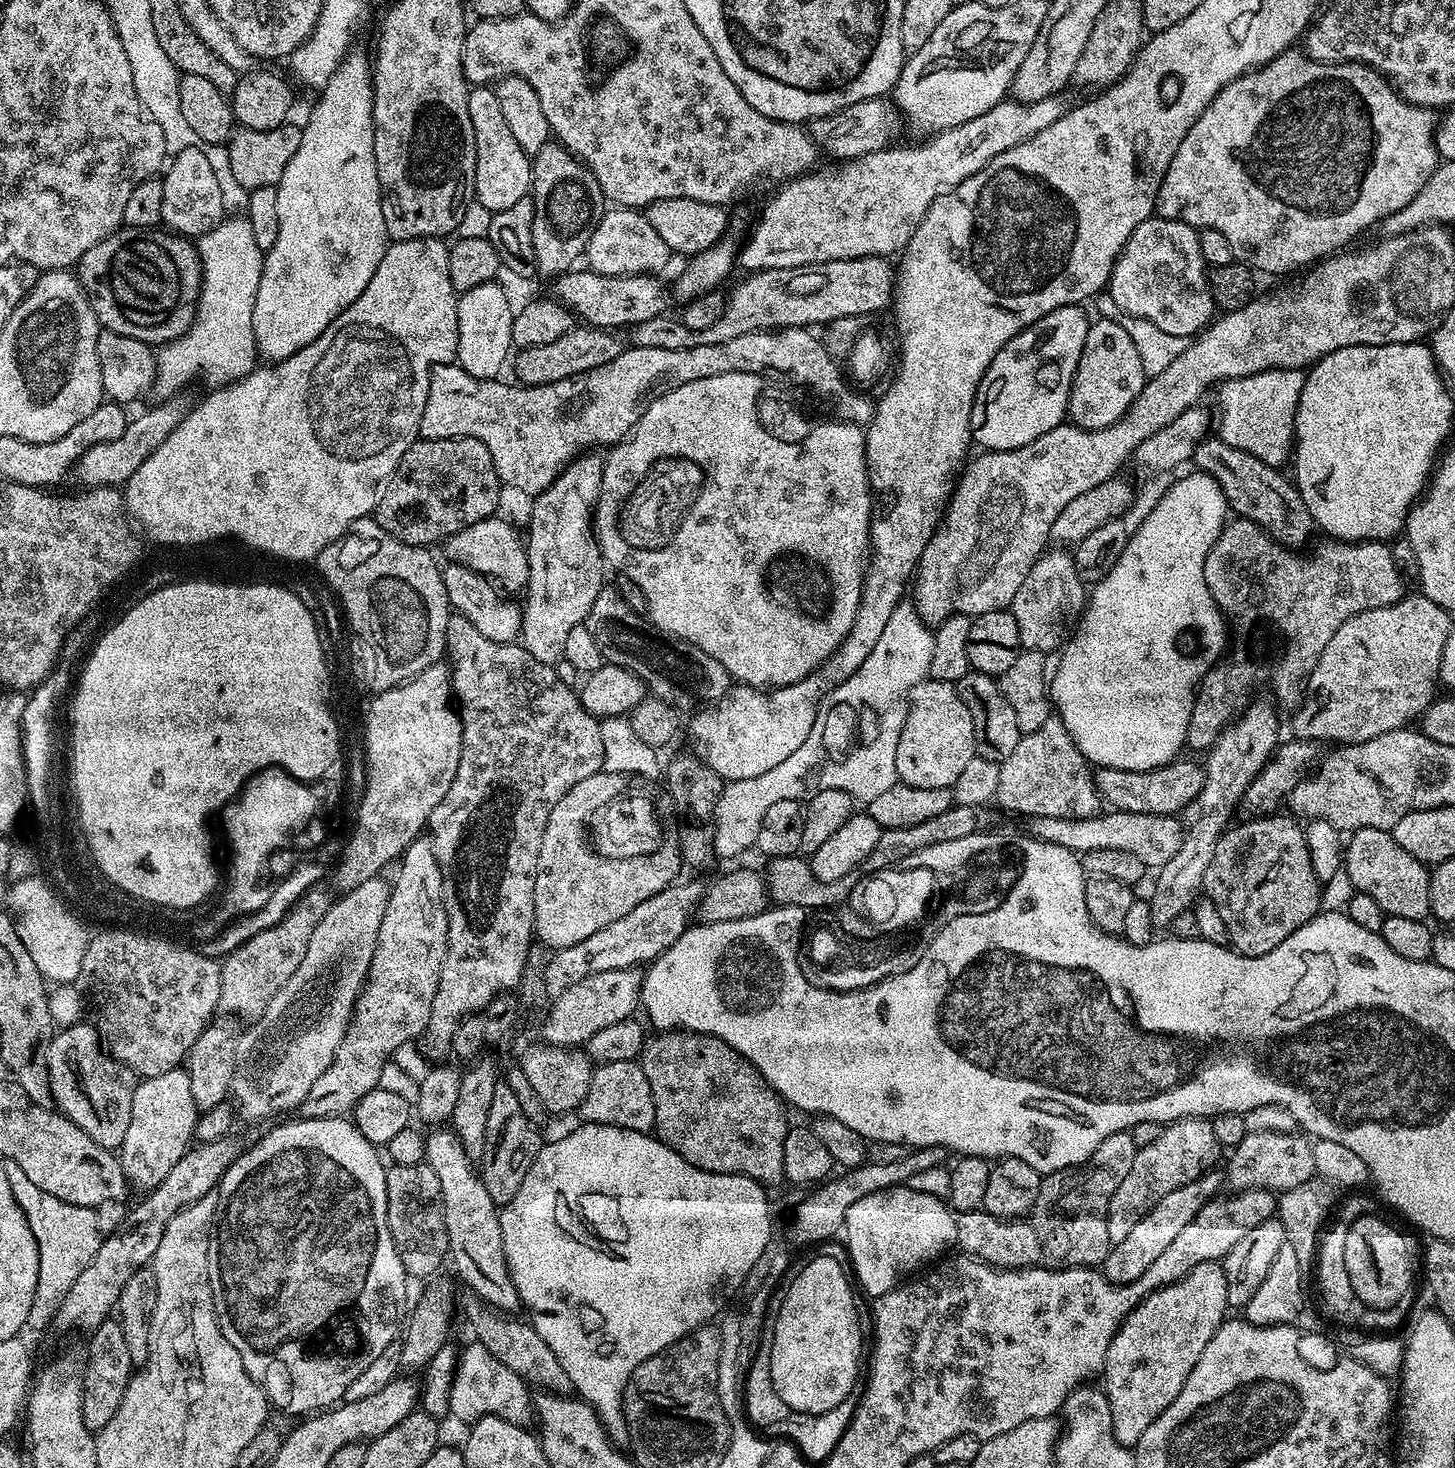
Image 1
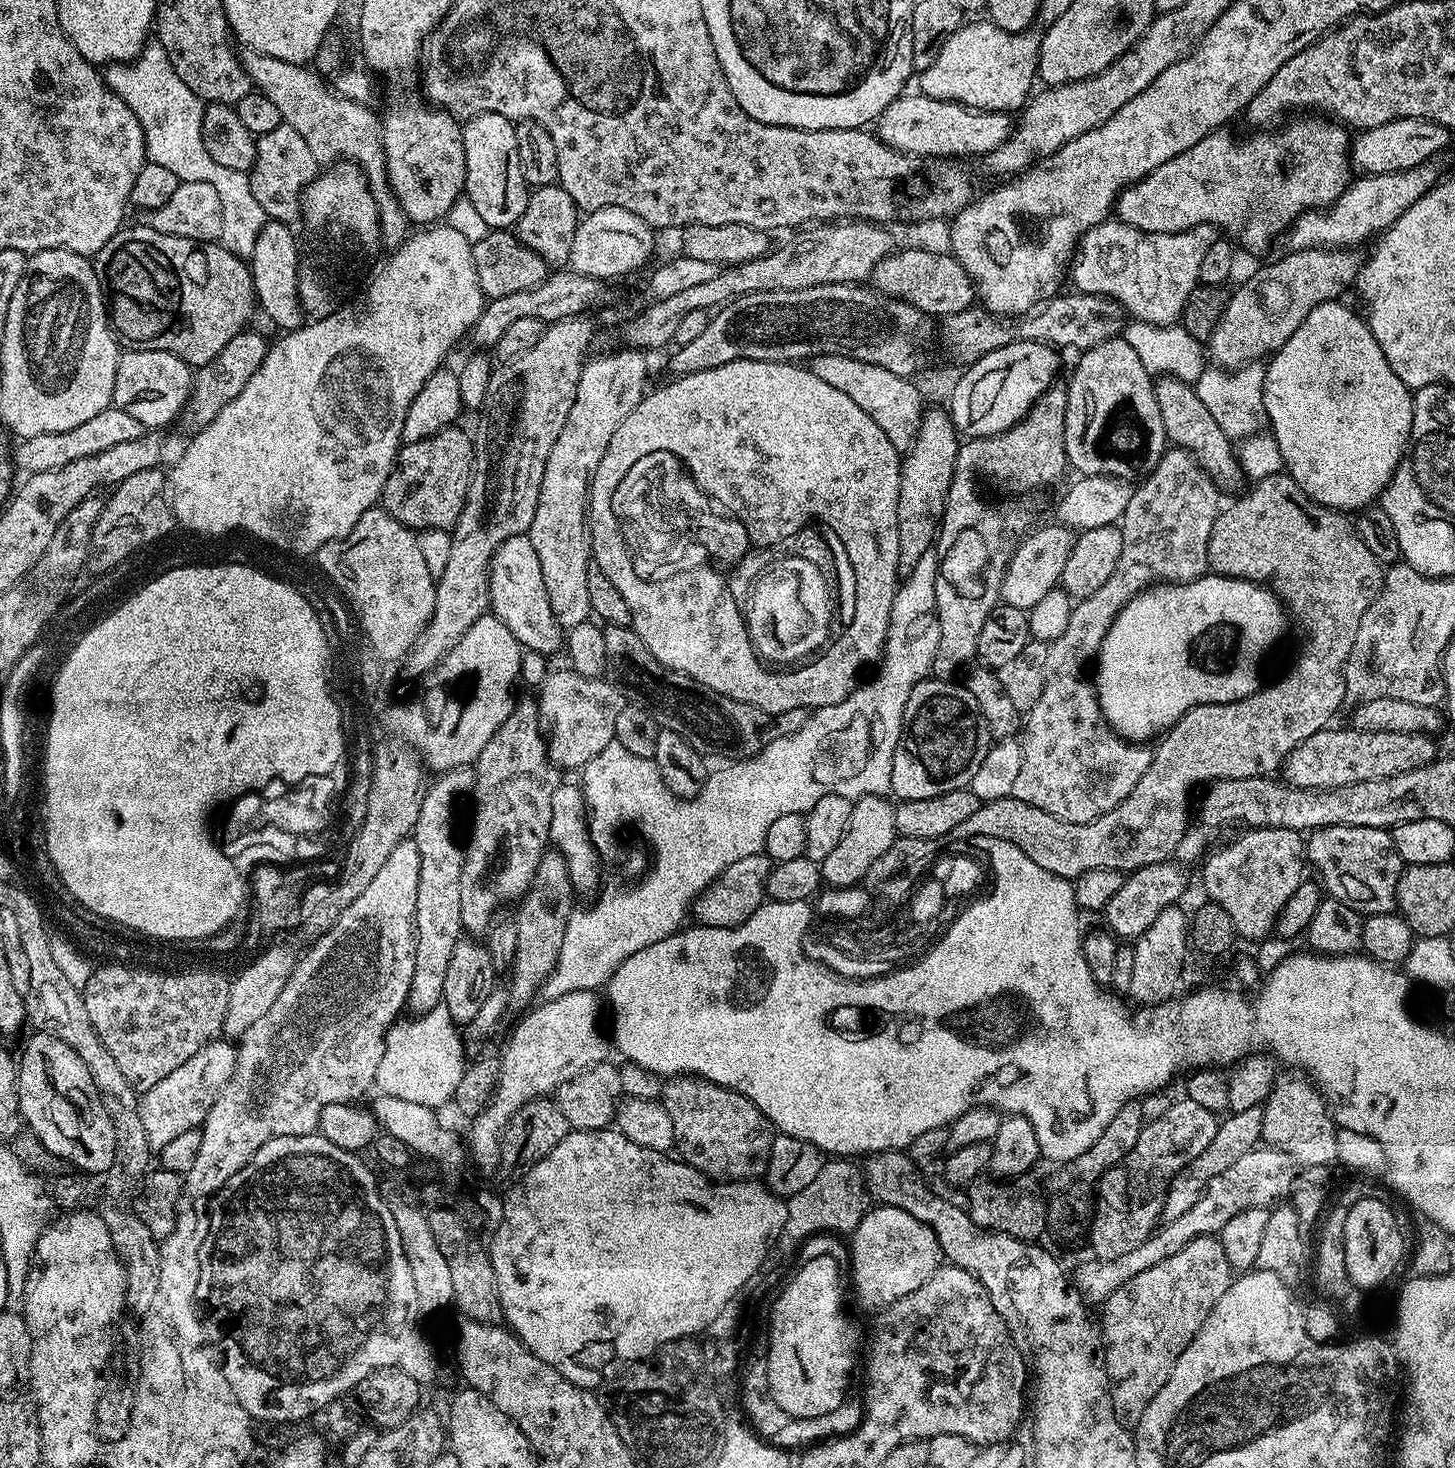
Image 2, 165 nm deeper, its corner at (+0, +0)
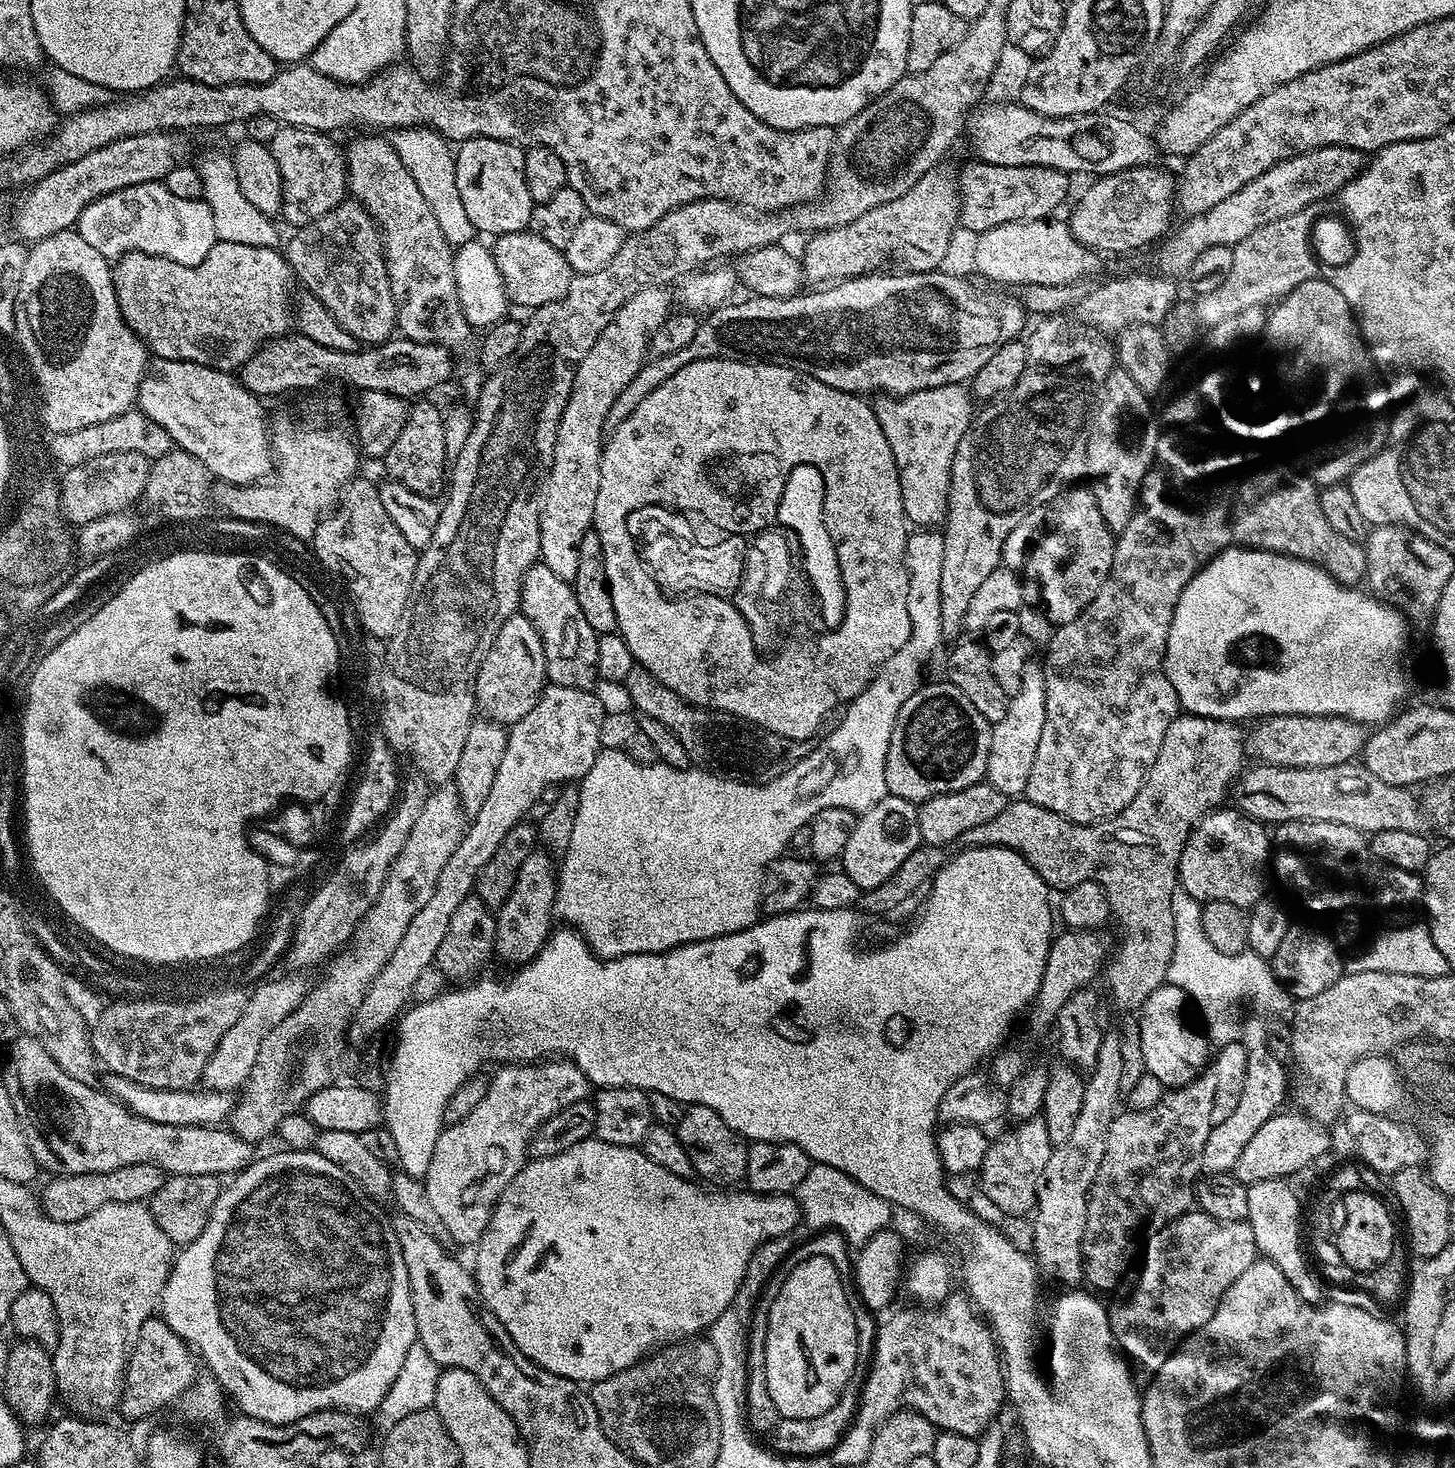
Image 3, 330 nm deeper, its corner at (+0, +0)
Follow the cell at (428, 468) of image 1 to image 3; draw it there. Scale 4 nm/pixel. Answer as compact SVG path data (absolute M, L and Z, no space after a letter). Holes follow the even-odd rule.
M428 398L417 399L409 407L406 426L402 426L402 434L394 438L390 450L382 458L382 464L388 467L387 475L391 479L409 487L416 494L439 497L445 491L446 469L450 464L446 458L444 412L436 409Z

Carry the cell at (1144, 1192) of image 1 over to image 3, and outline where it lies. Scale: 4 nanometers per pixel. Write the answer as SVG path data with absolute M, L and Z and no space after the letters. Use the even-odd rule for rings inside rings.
M1205 1070L1190 1083L1165 1091L1164 1097L1155 1106L1150 1106L1150 1110L1141 1112L1124 1110L1112 1119L1110 1130L1106 1134L1106 1154L1102 1154L1102 1166L1088 1192L1086 1206L1082 1254L1084 1280L1089 1289L1100 1294L1119 1289L1120 1279L1124 1275L1125 1277L1129 1275L1148 1237L1193 1207L1194 1189L1202 1175L1202 1149L1206 1147L1206 1138L1210 1138L1213 1125L1210 1118L1213 1110L1214 1074L1211 1070Z

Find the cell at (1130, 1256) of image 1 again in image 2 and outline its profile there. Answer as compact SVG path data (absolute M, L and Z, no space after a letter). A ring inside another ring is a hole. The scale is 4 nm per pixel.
M1258 1107L1225 1115L1217 1123L1216 1133L1210 1146L1206 1146L1206 1150L1202 1150L1202 1154L1198 1154L1198 1158L1194 1158L1194 1162L1187 1164L1170 1182L1168 1193L1164 1199L1163 1223L1170 1224L1176 1218L1181 1217L1186 1210L1192 1209L1194 1202L1198 1202L1198 1198L1202 1198L1202 1194L1214 1177L1222 1174L1222 1170L1226 1170L1229 1166L1234 1166L1234 1162L1238 1162L1238 1158L1242 1158L1242 1154L1250 1154L1250 1150L1261 1143L1263 1117L1264 1109Z

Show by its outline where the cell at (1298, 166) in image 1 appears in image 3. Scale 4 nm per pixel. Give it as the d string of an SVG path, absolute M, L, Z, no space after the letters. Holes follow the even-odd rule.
M1156 167L1127 168L1093 179L1093 184L1073 206L1072 217L1066 220L1074 238L1078 238L1082 246L1101 254L1132 252L1147 244L1155 245L1169 231L1168 223L1174 217L1178 195L1178 184L1174 176Z

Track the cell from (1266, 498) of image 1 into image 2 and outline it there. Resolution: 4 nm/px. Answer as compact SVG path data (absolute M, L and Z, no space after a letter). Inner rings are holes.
M1160 376L1155 385L1165 437L1175 447L1189 452L1202 471L1215 482L1221 493L1239 493L1245 487L1246 477L1240 465L1237 449L1233 441L1219 428L1213 415L1206 410L1205 403L1198 398L1195 387L1173 376Z

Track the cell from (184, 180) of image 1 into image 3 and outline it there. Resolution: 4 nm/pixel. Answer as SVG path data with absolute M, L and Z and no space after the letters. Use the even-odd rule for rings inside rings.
M163 182L130 186L90 202L74 228L103 256L119 258L128 252L141 252L182 262L182 266L198 266L217 242L210 206L203 199L177 198Z

